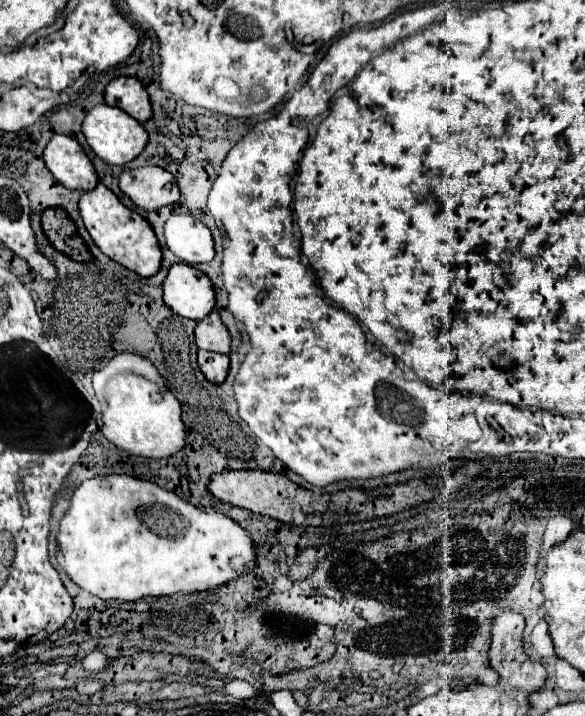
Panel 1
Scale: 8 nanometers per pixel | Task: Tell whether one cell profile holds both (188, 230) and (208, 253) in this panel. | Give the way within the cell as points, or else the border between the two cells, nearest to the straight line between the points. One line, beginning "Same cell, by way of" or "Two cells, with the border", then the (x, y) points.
Same cell, by way of (197, 242)

